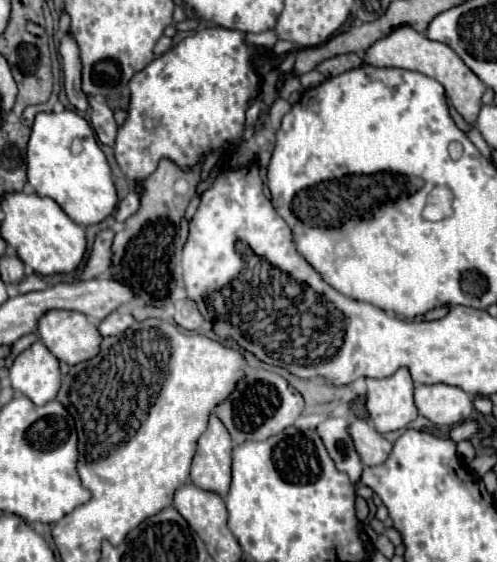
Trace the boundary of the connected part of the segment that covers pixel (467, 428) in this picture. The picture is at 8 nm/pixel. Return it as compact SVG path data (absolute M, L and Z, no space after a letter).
M461 423L461 425L457 425L457 427L453 427L451 431L449 431L449 437L455 441L455 443L459 443L459 441L463 441L463 439L467 439L467 437L471 437L475 431L479 431L479 425L477 423Z

